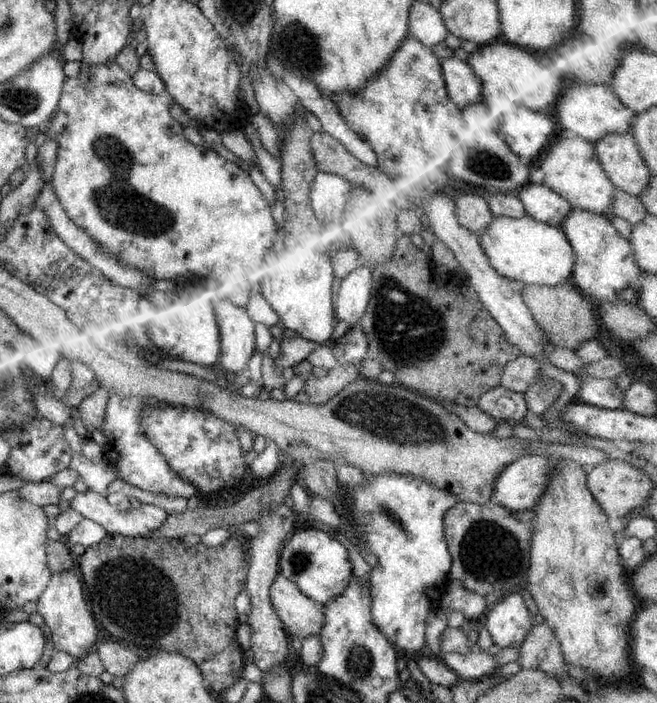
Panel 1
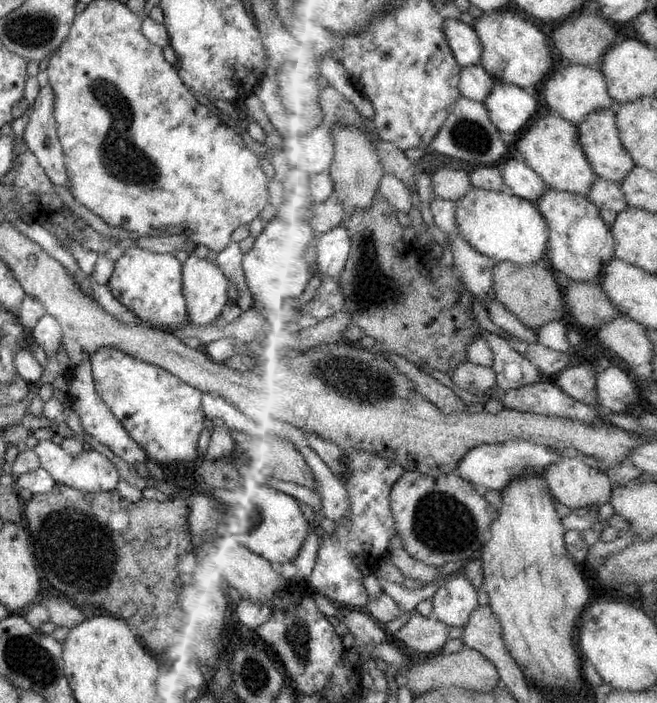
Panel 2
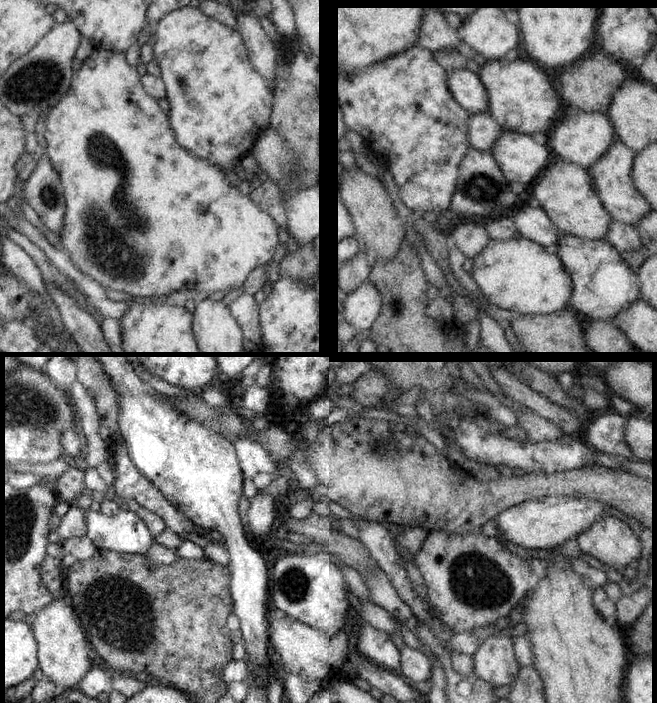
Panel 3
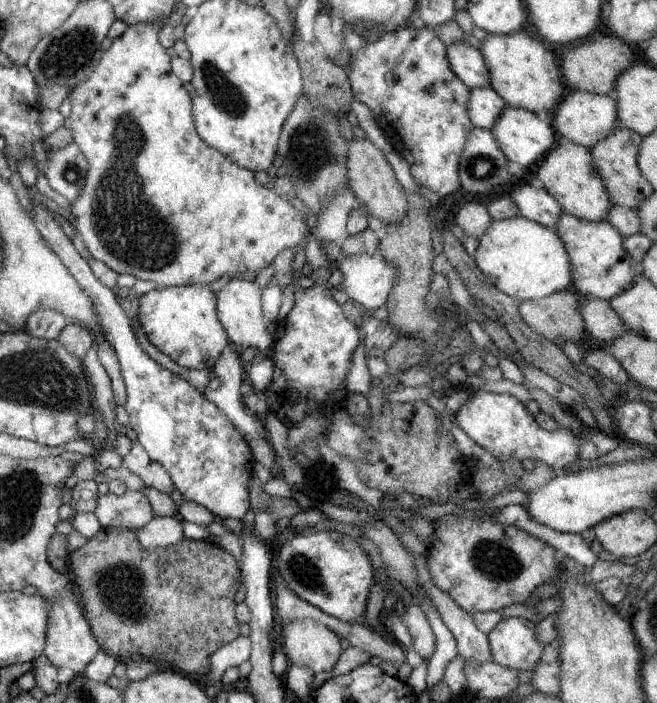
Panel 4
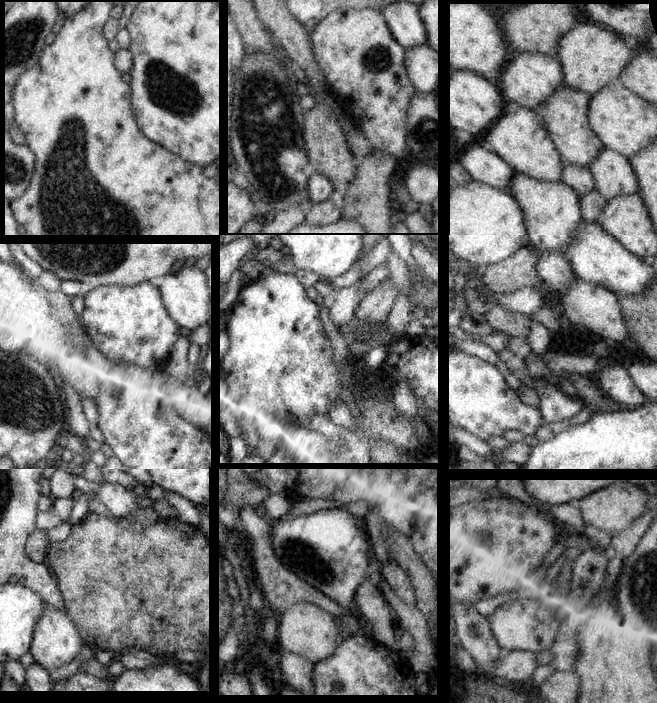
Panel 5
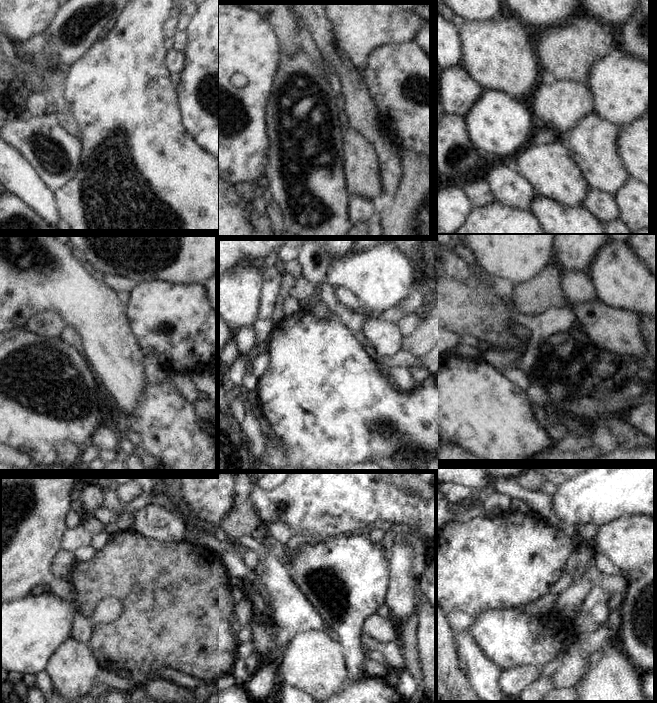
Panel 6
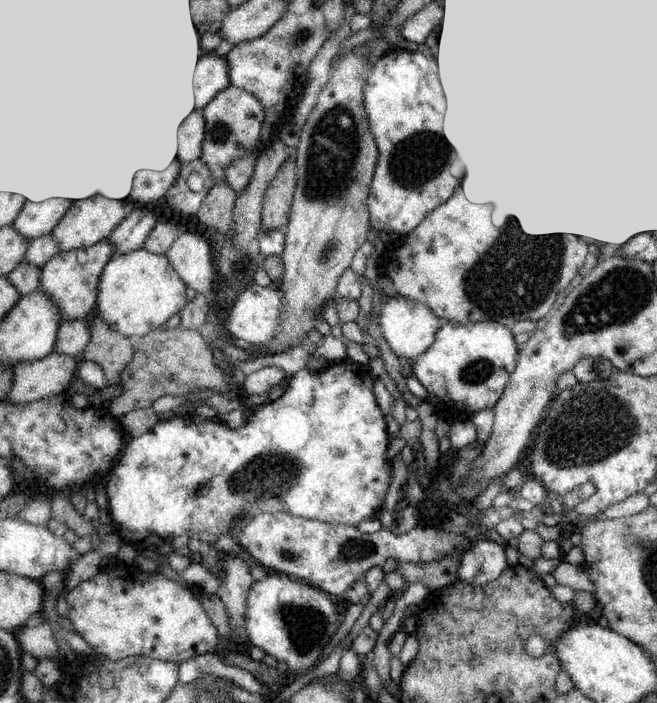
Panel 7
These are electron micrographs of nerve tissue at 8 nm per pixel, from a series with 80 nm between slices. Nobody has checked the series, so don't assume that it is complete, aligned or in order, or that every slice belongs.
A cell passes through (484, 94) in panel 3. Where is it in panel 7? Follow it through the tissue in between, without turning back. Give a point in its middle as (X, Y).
(202, 81)

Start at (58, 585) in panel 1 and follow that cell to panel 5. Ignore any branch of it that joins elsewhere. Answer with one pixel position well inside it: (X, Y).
(55, 644)

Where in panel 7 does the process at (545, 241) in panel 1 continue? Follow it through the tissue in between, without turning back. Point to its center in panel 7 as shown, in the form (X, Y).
(138, 290)

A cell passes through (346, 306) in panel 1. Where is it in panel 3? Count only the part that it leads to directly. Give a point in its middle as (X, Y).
(362, 308)

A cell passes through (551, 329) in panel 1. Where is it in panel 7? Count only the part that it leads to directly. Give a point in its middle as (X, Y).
(112, 351)

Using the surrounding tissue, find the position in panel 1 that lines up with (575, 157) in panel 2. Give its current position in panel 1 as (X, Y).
(584, 170)

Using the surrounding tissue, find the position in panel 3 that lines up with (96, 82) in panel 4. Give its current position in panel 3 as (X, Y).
(66, 99)

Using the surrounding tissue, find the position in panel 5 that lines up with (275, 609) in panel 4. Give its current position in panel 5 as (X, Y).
(264, 590)

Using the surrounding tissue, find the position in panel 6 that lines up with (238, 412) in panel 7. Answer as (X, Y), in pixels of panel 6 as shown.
(406, 369)

